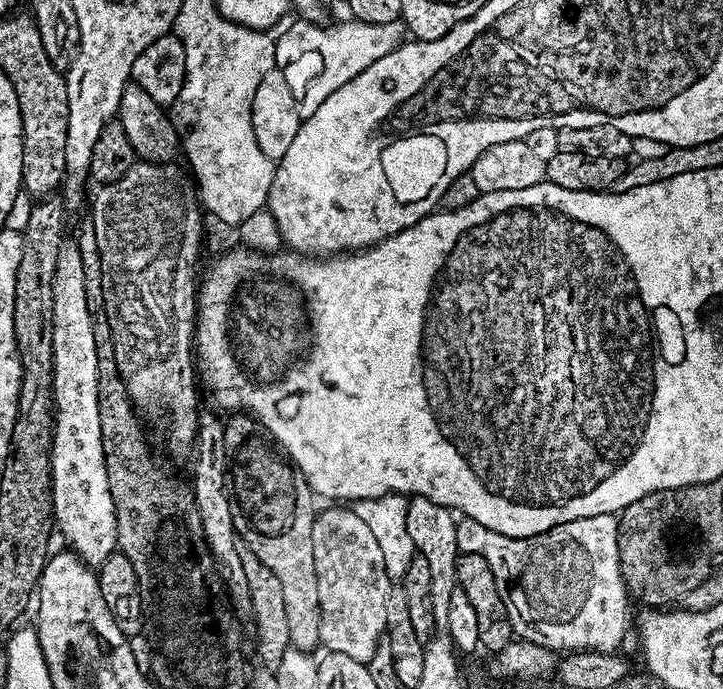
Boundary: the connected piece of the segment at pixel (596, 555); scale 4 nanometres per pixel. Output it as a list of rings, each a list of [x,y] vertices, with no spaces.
[[[594,514],[594,518],[578,518],[574,522],[562,522],[537,536],[510,538],[498,534],[482,522],[467,518],[457,519],[456,537],[461,553],[482,554],[494,570],[502,602],[506,602],[506,614],[510,614],[513,633],[521,640],[541,644],[553,650],[591,650],[616,652],[622,642],[622,634],[630,627],[628,587],[624,584],[618,558],[619,519],[613,514]]]

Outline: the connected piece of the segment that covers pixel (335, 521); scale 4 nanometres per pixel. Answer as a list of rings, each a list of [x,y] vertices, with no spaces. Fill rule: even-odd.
[[[328,506],[325,512],[323,509],[312,527],[312,541],[314,570],[318,574],[318,602],[322,602],[321,645],[328,652],[346,654],[346,658],[368,664],[374,658],[379,640],[386,634],[386,598],[394,586],[386,574],[382,546],[378,546],[370,526],[366,526],[366,522],[362,522],[356,511],[348,506]]]

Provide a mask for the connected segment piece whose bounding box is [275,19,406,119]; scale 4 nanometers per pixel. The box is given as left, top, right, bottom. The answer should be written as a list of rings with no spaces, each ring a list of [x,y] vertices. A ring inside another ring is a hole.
[[[401,19],[369,25],[355,20],[335,23],[333,26],[294,20],[275,39],[275,60],[277,65],[283,65],[282,70],[286,74],[286,82],[290,85],[301,119],[314,114],[330,94],[352,81],[367,66],[372,66],[378,59],[394,51],[403,43],[405,36],[406,26]]]

